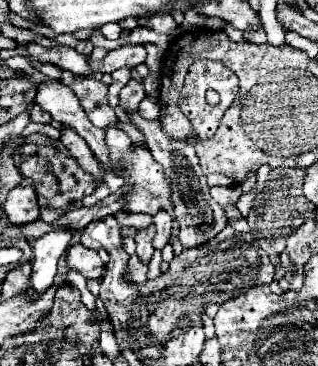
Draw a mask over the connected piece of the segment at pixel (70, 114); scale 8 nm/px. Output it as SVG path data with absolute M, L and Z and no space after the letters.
M18 71L18 77L36 85L34 103L40 105L42 111L48 111L52 115L52 119L64 123L66 127L72 127L80 137L84 137L84 141L88 143L88 147L92 149L92 153L96 155L100 165L106 171L110 171L110 167L106 167L106 147L102 143L104 129L98 129L90 123L88 115L82 111L82 105L78 103L78 97L72 93L72 89L62 85L60 81L52 81L52 79L34 81L24 71Z

